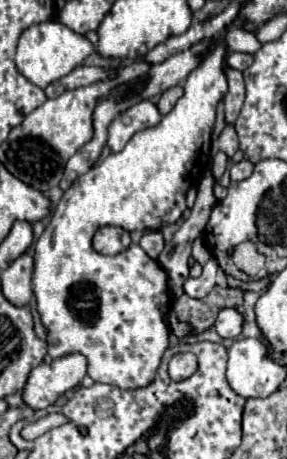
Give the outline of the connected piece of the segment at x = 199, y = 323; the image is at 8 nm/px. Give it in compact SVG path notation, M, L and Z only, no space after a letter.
M214 286L214 290L206 298L190 298L190 296L180 296L176 300L174 310L178 312L178 318L184 322L194 324L194 332L202 332L208 326L214 324L216 314L230 306L238 308L242 304L242 290L240 288L222 288Z

